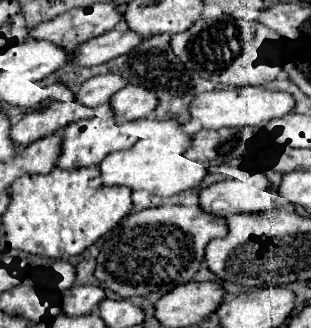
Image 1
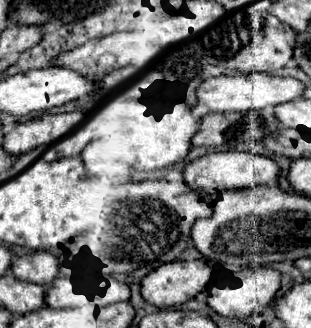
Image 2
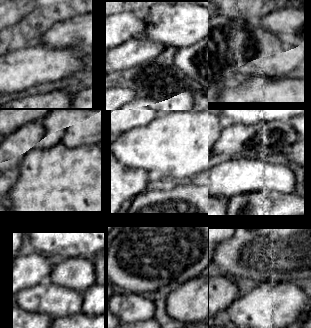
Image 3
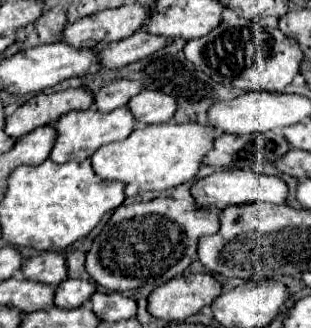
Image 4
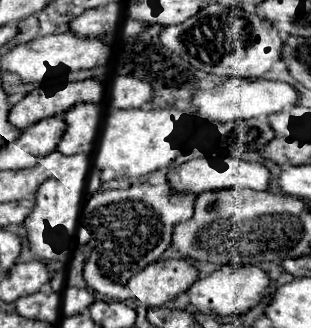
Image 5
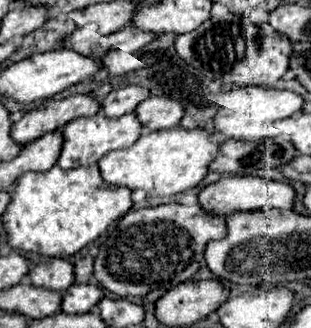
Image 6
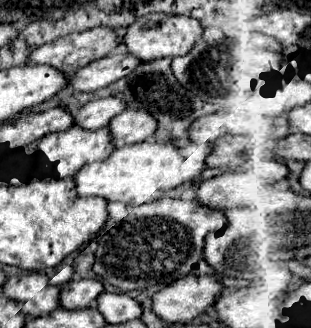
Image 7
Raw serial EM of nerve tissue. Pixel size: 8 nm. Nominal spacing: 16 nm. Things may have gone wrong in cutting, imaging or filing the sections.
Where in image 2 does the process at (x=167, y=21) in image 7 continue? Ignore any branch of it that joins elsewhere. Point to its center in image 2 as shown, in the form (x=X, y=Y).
(x=178, y=22)

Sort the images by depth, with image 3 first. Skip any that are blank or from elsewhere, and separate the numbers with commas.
3, 5, 4, 6, 2, 1, 7

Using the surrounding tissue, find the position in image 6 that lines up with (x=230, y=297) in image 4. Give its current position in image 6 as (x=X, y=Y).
(x=239, y=303)

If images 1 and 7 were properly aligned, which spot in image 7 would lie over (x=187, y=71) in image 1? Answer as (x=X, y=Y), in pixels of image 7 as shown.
(x=188, y=94)

